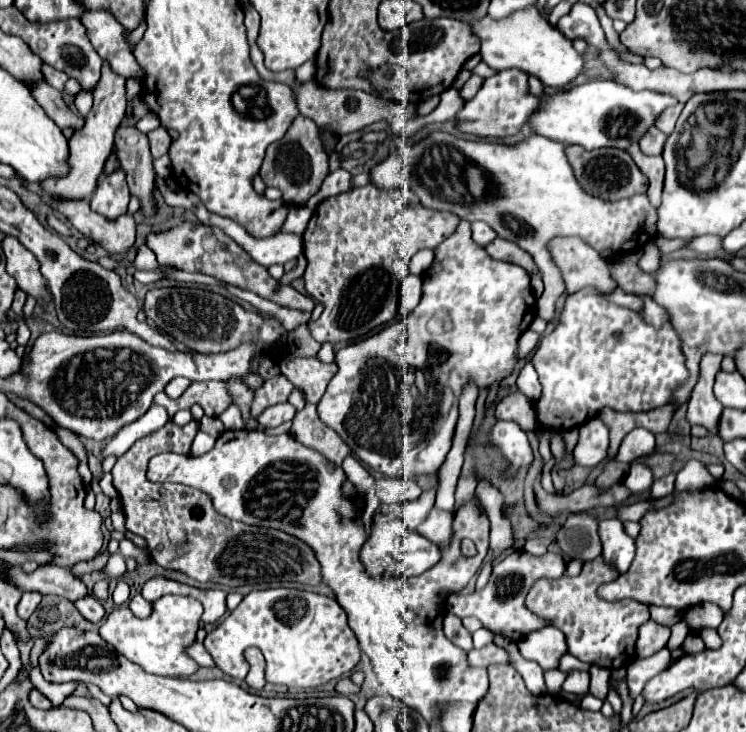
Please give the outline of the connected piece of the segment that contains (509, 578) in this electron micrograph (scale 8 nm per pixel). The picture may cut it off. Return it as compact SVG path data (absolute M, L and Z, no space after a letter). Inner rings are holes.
M515 550L513 554L509 554L505 560L497 562L493 566L491 578L485 586L485 590L481 592L473 592L473 594L453 594L447 598L447 610L451 610L453 614L457 614L459 618L465 616L475 616L483 622L483 626L487 630L493 632L503 632L509 640L519 642L523 636L527 636L531 630L543 628L543 624L547 624L545 620L537 618L533 612L527 612L525 608L525 596L531 588L531 584L537 578L559 578L565 574L565 560L561 554L553 554L547 552L545 556L533 556L525 550Z

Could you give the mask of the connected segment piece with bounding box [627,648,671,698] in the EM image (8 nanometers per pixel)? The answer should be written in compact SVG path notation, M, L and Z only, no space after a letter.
M661 648L657 654L649 658L637 658L633 664L627 666L627 684L633 698L645 688L645 684L655 674L659 674L667 666L669 658L671 658L671 652L667 648Z

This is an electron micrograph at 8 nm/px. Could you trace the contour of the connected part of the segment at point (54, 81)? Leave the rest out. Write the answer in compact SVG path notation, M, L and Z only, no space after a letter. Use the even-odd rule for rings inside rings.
M43 64L41 72L43 72L43 78L45 78L45 82L47 82L49 86L53 86L53 88L57 88L57 90L63 90L63 86L65 86L65 82L67 82L67 74L65 74L65 72L55 70L55 68L47 66L47 64Z

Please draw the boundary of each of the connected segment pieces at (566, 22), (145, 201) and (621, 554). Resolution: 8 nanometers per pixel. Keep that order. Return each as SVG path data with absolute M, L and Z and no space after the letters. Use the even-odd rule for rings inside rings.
M577 2L573 4L571 12L567 16L563 16L559 22L559 28L561 32L569 38L569 40L575 40L575 38L583 38L589 46L595 46L599 48L601 54L609 54L611 52L611 46L607 44L605 40L605 34L601 30L601 24L597 20L597 14L591 6L583 4L583 2Z
M119 128L115 132L115 146L131 194L141 198L143 214L151 216L155 212L155 204L151 200L155 186L155 170L147 136L137 128Z
M599 520L599 538L601 538L602 555L606 562L619 568L619 572L627 572L631 560L635 556L633 538L623 532L623 524L619 520Z

